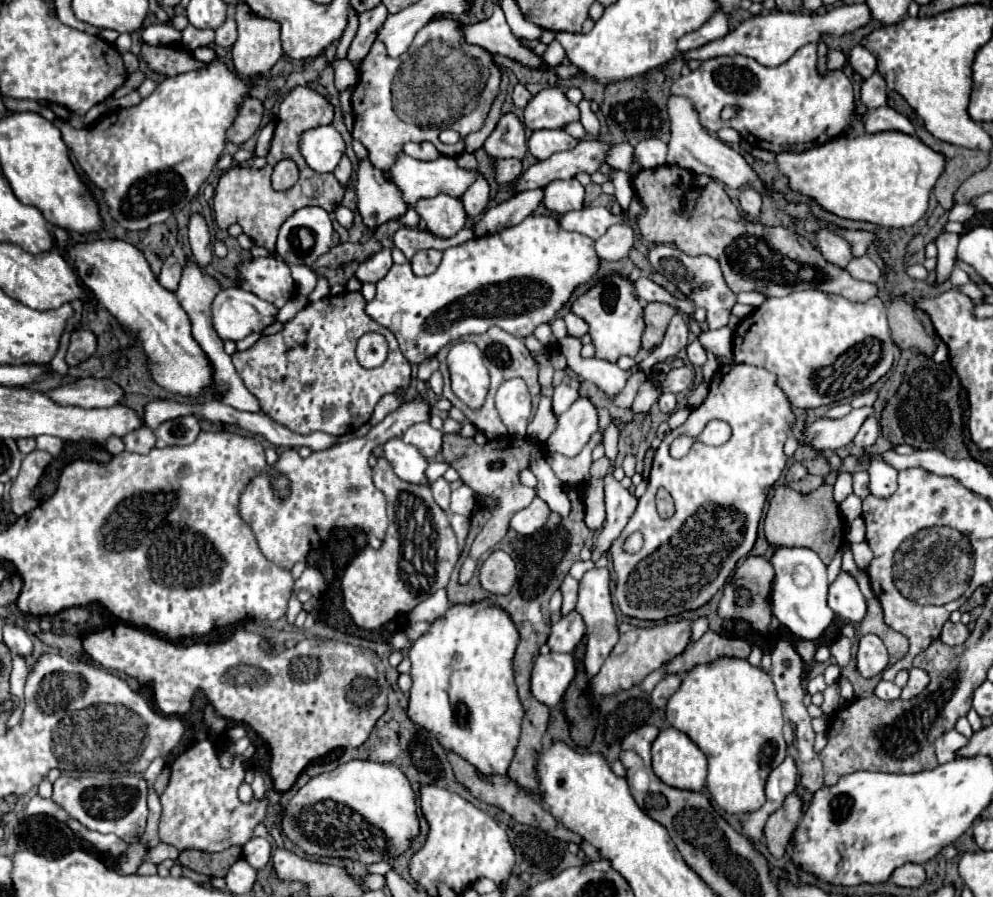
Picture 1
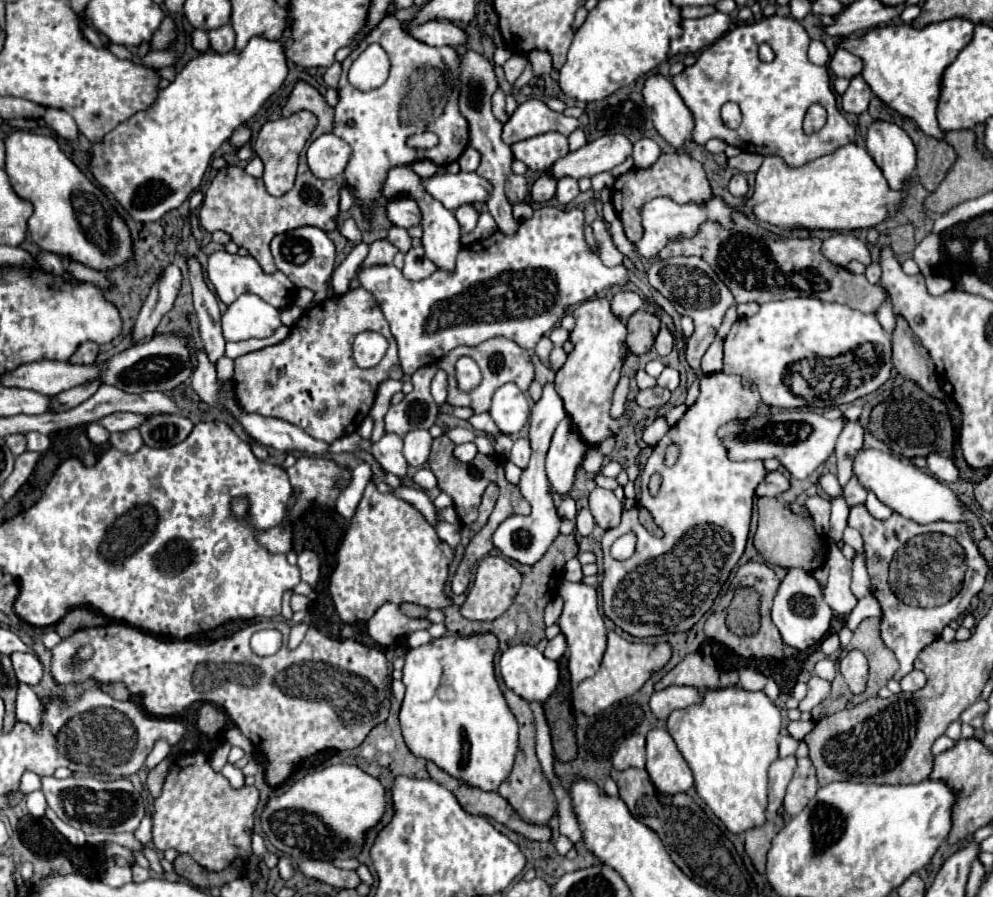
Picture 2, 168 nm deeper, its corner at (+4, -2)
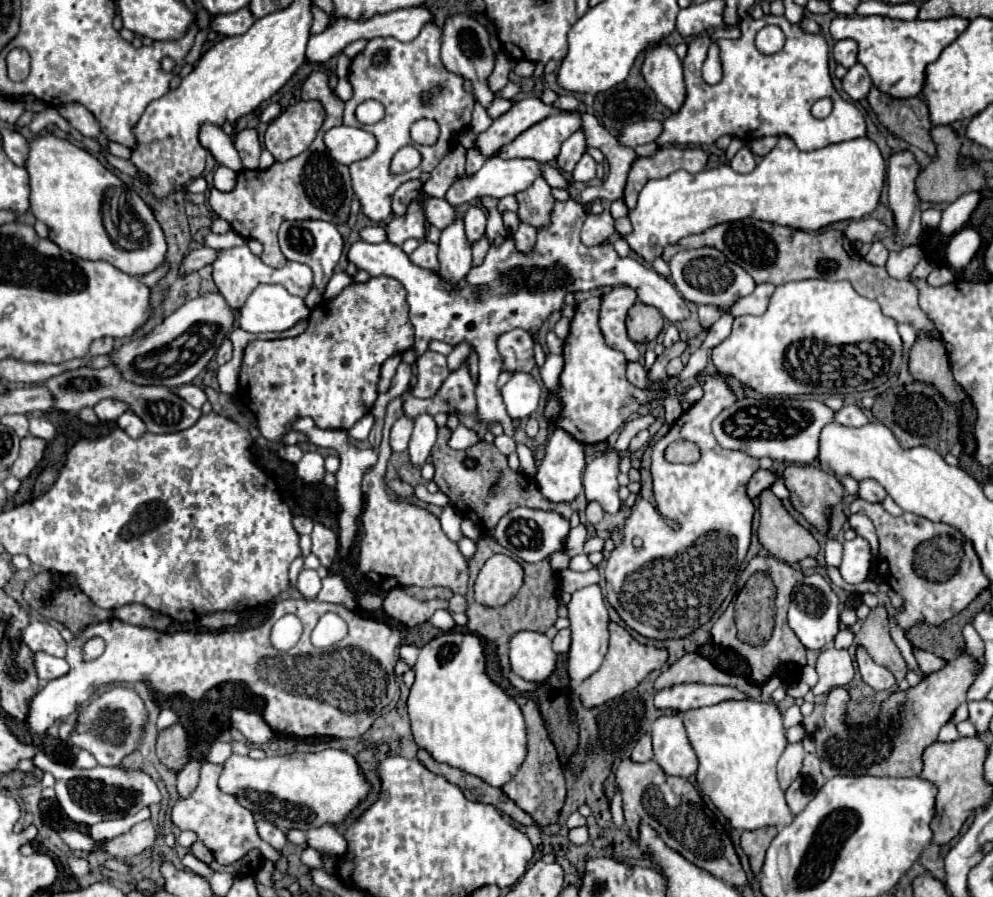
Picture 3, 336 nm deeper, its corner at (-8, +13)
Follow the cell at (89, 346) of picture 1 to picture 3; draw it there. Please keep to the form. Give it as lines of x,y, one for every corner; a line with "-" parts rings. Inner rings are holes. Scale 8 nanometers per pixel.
98,338
90,344
90,356
102,356
102,354
110,354
114,348
114,338

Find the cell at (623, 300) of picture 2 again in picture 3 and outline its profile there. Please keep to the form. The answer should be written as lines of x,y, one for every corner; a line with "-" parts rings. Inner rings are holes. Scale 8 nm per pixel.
614,286
602,296
600,310
600,328
606,336
606,342
616,350
622,350
628,362
638,362
640,358
636,344
630,340
626,332
626,316
628,310
636,304
636,300
638,300
636,290
628,286

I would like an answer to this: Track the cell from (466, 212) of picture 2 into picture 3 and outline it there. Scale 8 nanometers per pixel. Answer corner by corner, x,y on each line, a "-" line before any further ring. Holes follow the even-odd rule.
470,206
464,214
464,228
470,242
478,240
486,230
486,212
480,206

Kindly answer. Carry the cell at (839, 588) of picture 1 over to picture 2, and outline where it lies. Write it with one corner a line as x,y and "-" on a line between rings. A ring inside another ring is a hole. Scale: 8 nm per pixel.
836,543
828,545
826,565
830,567
830,577
824,589
824,601
838,613
848,615
856,607
856,597
850,591
852,561
842,555

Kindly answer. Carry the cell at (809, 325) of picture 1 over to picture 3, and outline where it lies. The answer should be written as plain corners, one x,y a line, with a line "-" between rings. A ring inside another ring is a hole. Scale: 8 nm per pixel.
802,280
776,286
768,310
762,316
738,316
732,334
712,350
712,362
718,372
740,380
744,386
766,394
848,394
882,386
902,364
902,338
896,322
882,308
850,286
850,282

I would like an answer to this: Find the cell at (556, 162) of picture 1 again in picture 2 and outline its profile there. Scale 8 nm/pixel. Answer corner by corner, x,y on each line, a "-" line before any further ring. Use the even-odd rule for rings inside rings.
604,135
586,143
582,149
558,159
552,167
556,179
562,177
594,177
602,171
612,171
632,155
632,143
624,135

